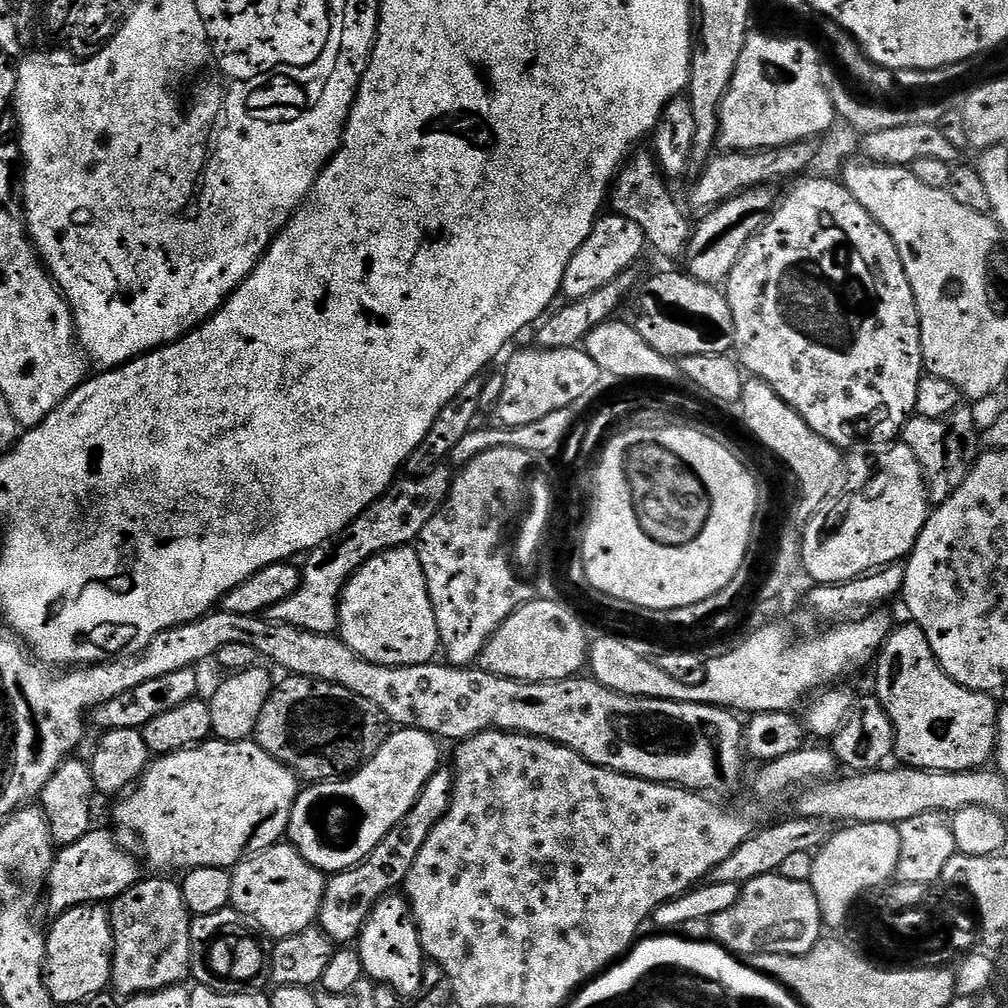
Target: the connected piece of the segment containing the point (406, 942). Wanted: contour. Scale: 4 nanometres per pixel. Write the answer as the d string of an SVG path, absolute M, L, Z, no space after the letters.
M383 895L373 903L368 919L358 935L358 951L365 977L377 985L392 988L405 998L415 997L415 992L424 988L424 947L420 944L420 931L416 928L412 909L403 895Z

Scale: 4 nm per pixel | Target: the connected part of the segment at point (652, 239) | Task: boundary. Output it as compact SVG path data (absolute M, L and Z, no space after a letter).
M648 150L638 152L616 173L616 179L610 189L611 211L617 216L625 216L638 222L638 226L642 226L644 231L645 241L651 247L653 244L662 255L676 256L679 252L681 255L687 249L688 239L692 237L693 225L684 221L683 210L672 201L667 188L669 185L655 155Z

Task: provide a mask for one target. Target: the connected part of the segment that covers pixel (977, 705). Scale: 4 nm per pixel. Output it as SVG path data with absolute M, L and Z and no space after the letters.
M907 622L901 626L893 627L888 633L883 644L880 645L880 651L875 657L876 664L876 688L874 695L879 698L880 705L886 710L886 714L892 723L892 734L894 737L894 752L898 757L899 763L910 768L926 768L932 770L942 770L943 772L975 772L978 768L983 768L993 759L996 740L996 716L998 704L992 701L993 697L987 692L975 692L973 688L962 686L958 682L954 682L954 678L950 678L942 670L942 666L936 661L936 656L932 652L930 642L926 638L926 634L914 622Z

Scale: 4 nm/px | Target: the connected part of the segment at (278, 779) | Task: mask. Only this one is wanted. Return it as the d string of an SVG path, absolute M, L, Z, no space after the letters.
M209 738L203 744L178 748L174 752L157 755L144 769L131 791L123 797L125 800L117 806L116 816L130 831L137 832L140 835L140 840L144 843L144 852L148 855L149 862L156 868L187 870L189 868L201 868L202 866L214 866L215 868L231 869L249 853L260 852L264 848L269 848L271 844L279 844L285 839L288 830L288 819L292 816L292 807L298 795L296 784L298 785L296 773L291 768L287 768L281 760L275 760L270 753L262 750L260 745L251 739L222 740Z

